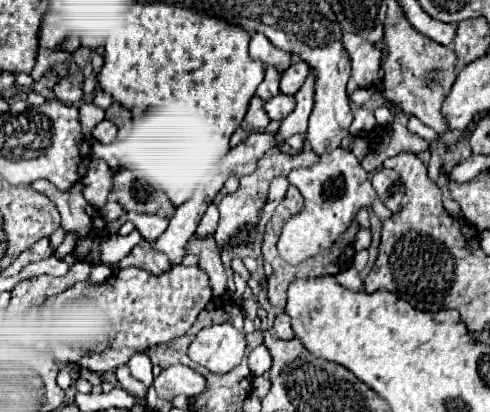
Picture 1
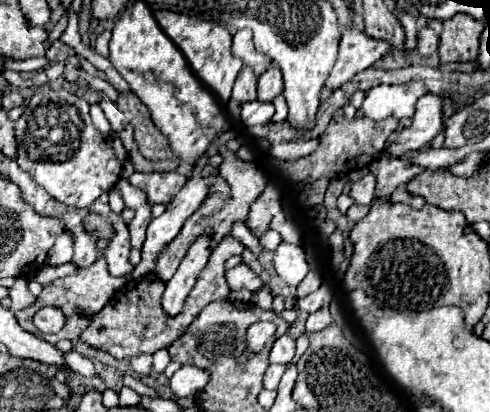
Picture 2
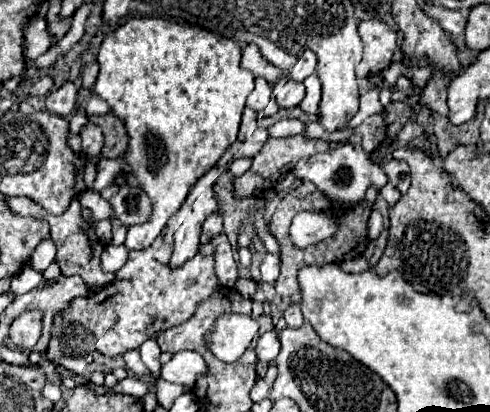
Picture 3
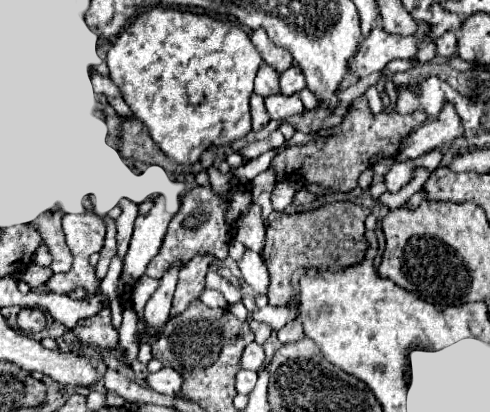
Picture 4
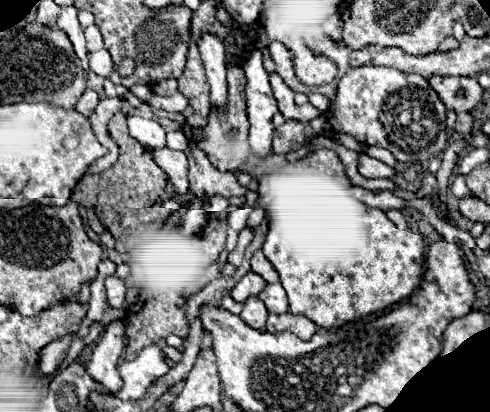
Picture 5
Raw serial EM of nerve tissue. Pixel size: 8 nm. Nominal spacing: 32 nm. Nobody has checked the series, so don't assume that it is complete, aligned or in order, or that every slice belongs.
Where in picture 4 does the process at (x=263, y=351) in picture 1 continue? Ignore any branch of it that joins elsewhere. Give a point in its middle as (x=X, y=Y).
(x=253, y=357)

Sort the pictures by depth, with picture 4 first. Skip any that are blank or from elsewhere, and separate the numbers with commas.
4, 5, 2, 3, 1

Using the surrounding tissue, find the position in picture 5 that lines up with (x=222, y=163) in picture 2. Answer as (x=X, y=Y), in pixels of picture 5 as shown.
(x=235, y=180)

